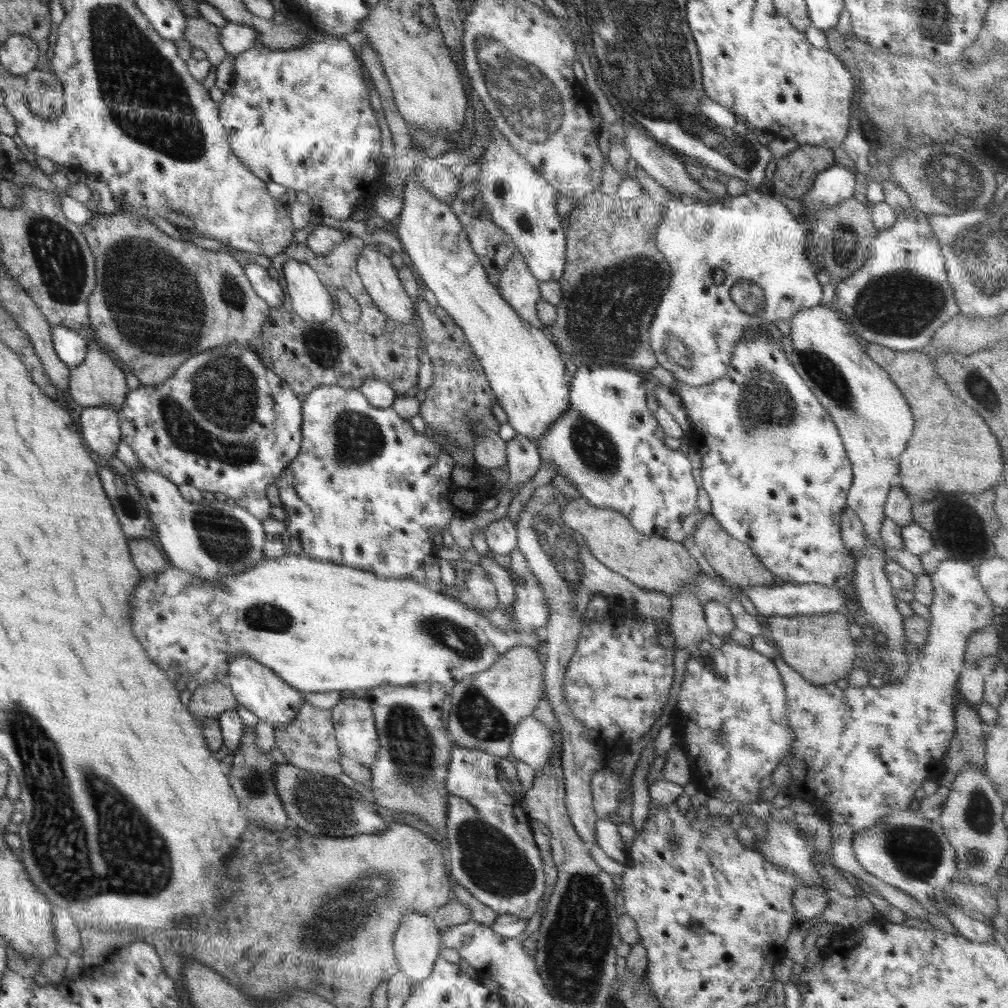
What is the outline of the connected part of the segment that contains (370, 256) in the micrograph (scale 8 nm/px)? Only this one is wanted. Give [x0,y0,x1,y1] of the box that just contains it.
[357,245,416,326]

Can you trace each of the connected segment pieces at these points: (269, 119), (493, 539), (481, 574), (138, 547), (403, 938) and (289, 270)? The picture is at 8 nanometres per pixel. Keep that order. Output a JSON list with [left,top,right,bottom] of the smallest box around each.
[[219,35,386,220],[484,516,517,555],[466,566,499,610],[129,538,166,576],[393,912,441,989],[285,263,333,323]]

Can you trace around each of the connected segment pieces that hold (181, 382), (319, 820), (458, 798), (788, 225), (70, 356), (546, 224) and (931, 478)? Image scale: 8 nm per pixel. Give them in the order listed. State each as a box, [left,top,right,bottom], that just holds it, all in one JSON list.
[[120,344,302,521],[276,764,388,838],[446,747,545,921],[648,190,823,387],[52,326,89,368],[478,118,567,281],[864,343,1004,502]]

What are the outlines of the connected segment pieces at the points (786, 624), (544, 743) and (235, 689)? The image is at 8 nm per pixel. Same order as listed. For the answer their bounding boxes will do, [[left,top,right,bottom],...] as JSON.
[[768,612,856,685],[510,716,556,772],[226,654,303,730]]

